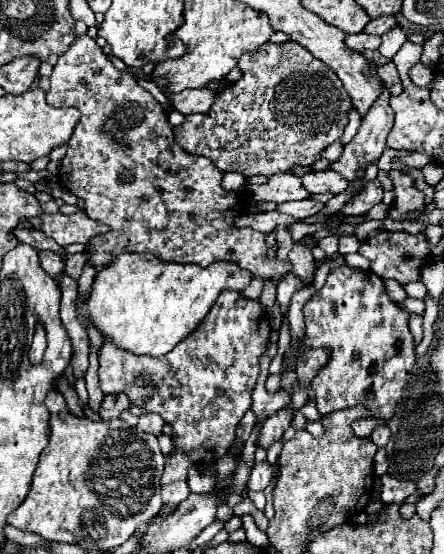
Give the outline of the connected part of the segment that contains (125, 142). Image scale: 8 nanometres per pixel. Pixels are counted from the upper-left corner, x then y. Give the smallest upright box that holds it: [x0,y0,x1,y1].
[46,36,290,278]

